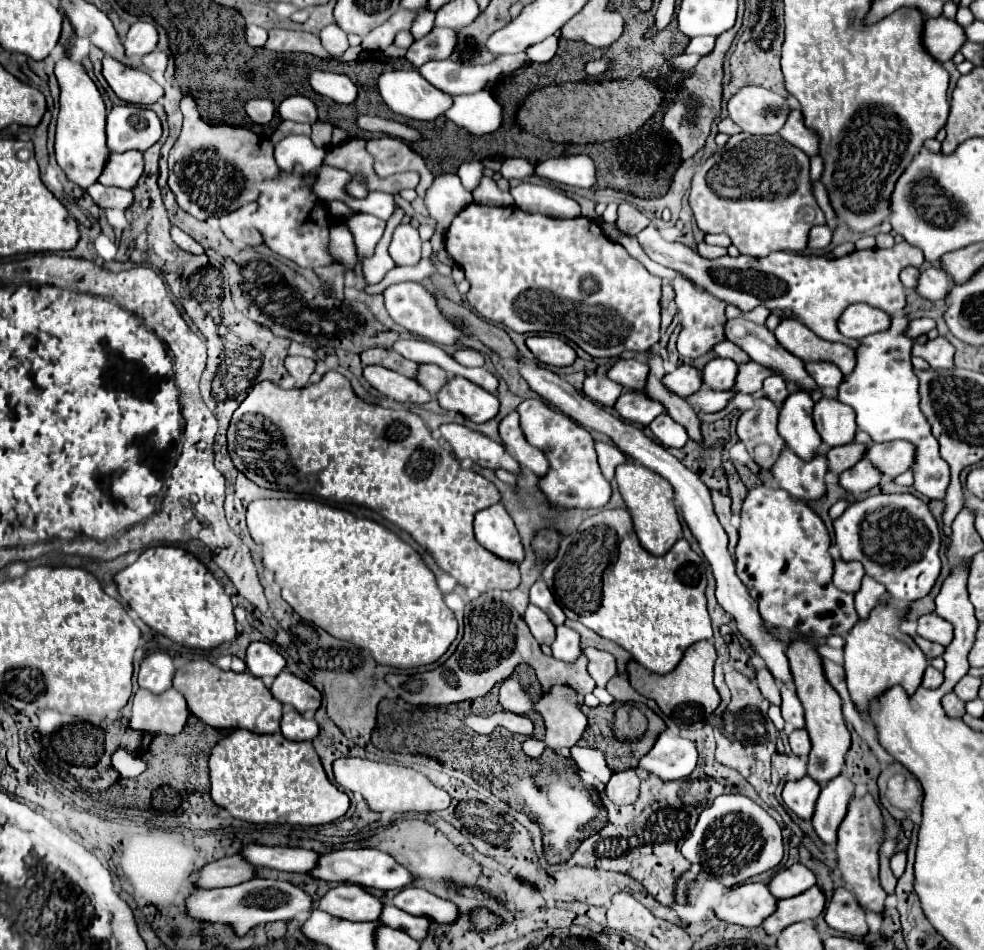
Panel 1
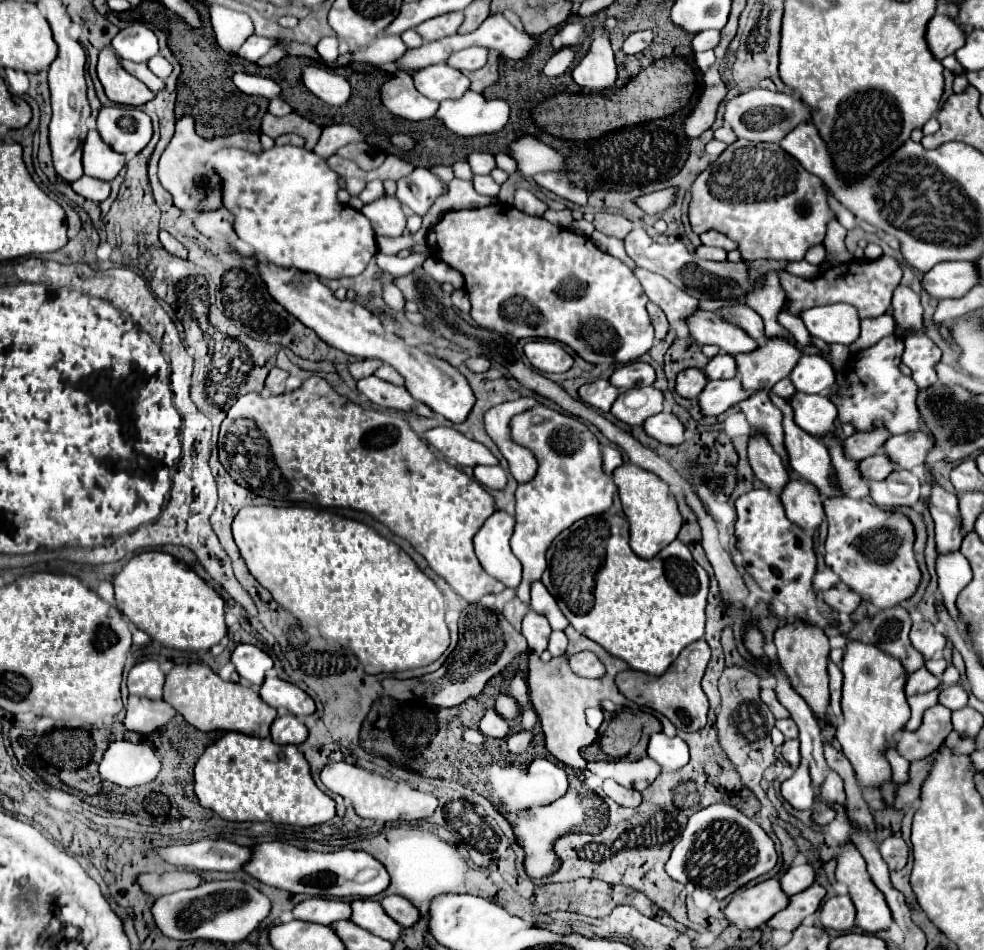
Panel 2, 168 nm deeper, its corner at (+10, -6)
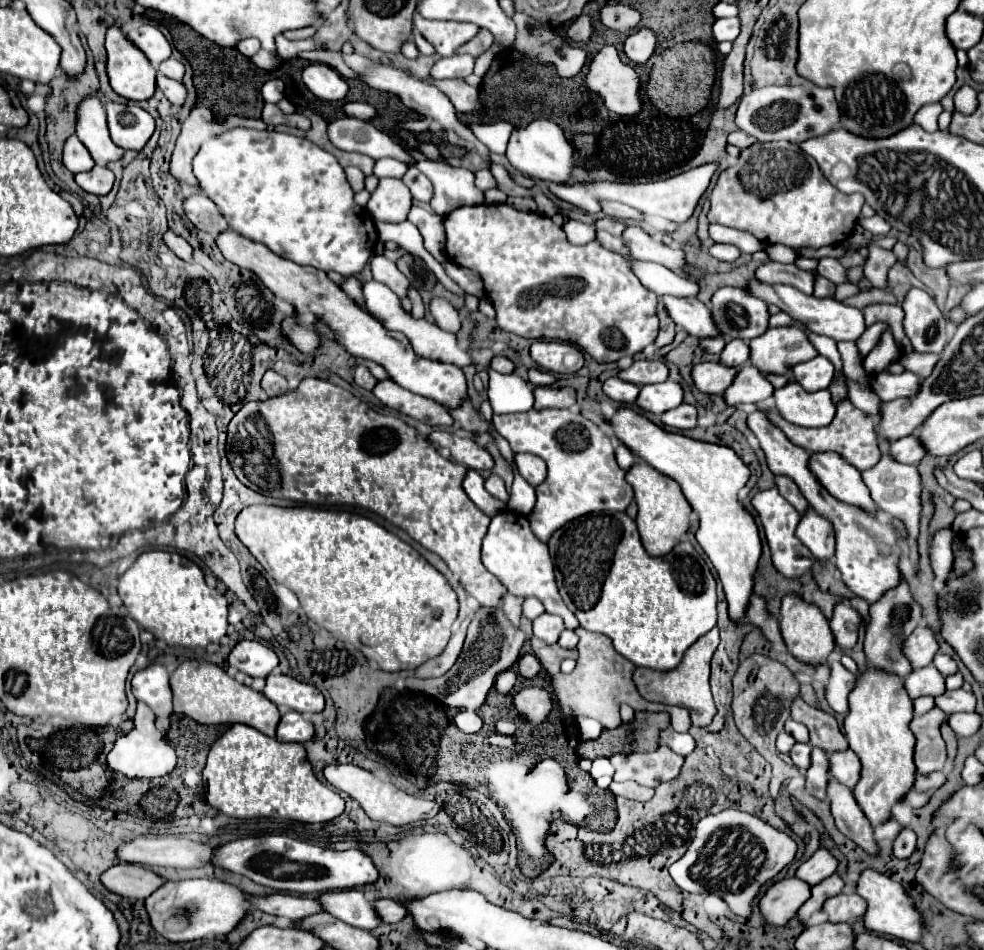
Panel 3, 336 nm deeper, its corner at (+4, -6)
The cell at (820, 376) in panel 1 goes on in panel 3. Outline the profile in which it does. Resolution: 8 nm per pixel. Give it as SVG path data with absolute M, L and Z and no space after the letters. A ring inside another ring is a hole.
M816 356L812 360L796 364L792 372L796 382L800 382L804 390L822 390L830 386L834 376L834 366L824 356Z

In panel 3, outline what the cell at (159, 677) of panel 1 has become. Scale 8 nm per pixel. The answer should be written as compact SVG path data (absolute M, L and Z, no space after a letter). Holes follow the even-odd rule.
M150 664L148 668L132 676L132 694L136 700L146 702L158 718L172 714L172 692L168 684L168 672L162 664Z

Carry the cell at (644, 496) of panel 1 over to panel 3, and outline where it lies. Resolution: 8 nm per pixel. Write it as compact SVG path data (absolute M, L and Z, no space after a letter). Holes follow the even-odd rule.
M646 462L634 464L628 470L626 480L630 482L630 486L634 488L634 494L636 494L636 504L638 504L636 522L638 522L638 530L642 536L642 544L650 556L664 556L688 532L688 528L690 528L688 516L690 516L692 508L686 502L686 496L682 494L678 482L674 482L670 476L658 472L656 468L652 468Z

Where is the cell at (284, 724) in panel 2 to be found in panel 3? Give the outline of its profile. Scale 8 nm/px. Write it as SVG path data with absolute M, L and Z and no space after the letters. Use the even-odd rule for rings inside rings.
M286 712L278 724L276 738L282 742L308 742L314 736L314 726L300 712Z

